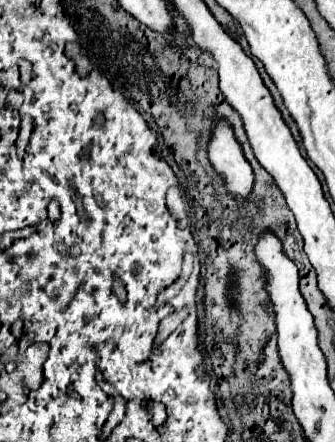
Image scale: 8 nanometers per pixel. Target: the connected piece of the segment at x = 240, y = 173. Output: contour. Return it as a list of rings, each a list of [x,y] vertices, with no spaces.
[[[221,120],[213,130],[213,138],[209,142],[209,160],[213,168],[223,174],[227,190],[237,200],[247,200],[251,196],[253,170],[233,136],[233,128],[225,120]]]

